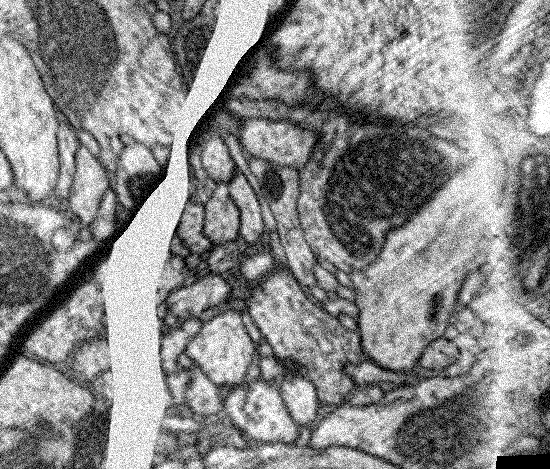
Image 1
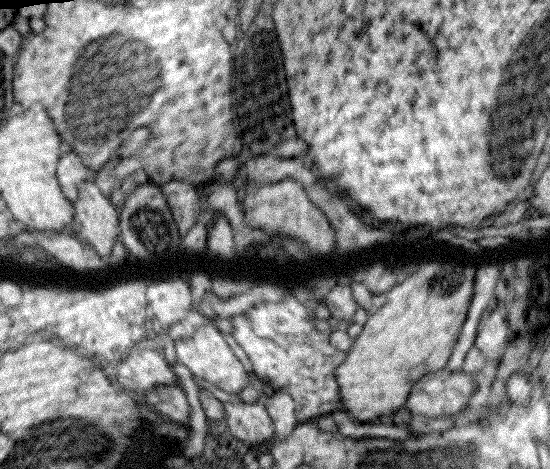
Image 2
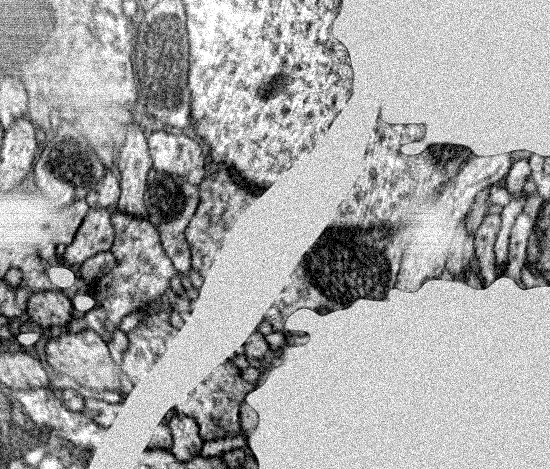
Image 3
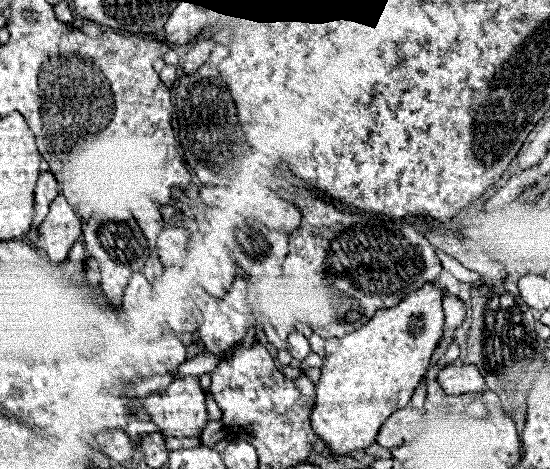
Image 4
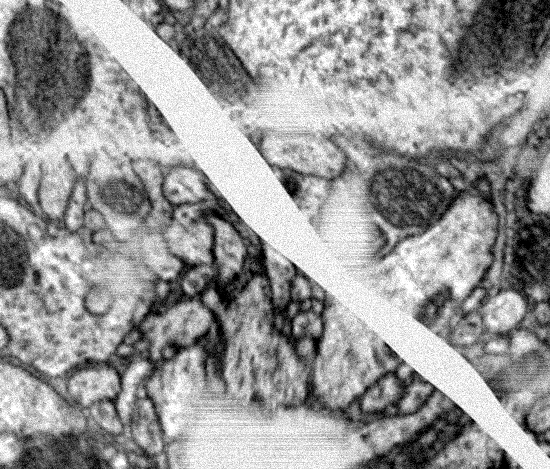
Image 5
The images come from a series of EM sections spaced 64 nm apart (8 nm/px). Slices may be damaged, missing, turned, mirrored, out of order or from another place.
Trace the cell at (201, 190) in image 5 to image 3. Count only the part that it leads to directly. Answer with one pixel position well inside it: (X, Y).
(107, 194)

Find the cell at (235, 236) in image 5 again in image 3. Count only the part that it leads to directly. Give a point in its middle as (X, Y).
(134, 161)

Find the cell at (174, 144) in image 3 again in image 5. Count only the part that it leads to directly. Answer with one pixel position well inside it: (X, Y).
(308, 155)

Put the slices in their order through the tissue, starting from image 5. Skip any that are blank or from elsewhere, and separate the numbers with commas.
5, 1, 4, 2, 3

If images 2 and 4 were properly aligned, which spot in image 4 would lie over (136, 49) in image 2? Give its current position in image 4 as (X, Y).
(86, 74)

